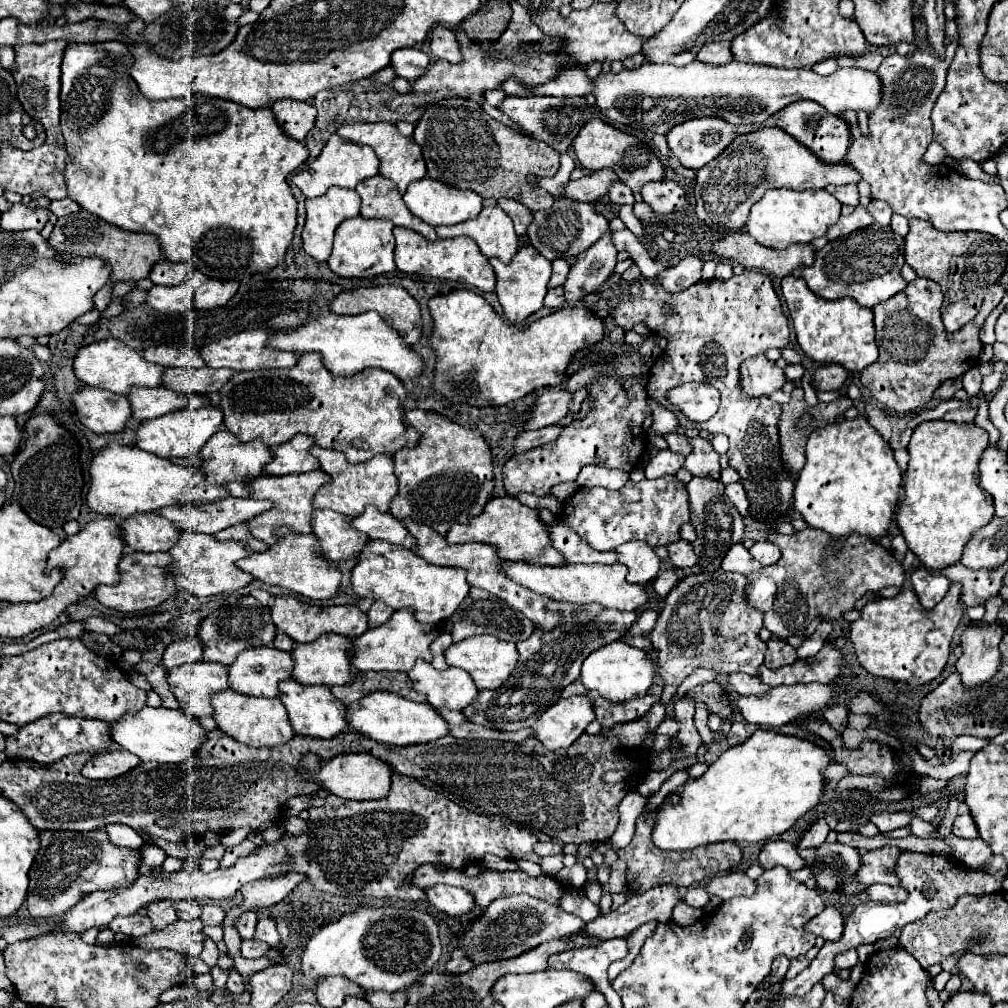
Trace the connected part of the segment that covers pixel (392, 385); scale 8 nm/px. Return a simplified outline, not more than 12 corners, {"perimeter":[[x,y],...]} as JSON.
{"perimeter":[[383,369],[241,371],[219,391],[239,441],[297,433],[367,463],[415,447]]}

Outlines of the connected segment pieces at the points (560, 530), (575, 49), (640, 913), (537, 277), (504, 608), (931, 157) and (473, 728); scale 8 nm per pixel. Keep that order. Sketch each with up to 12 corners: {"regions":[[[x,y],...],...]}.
{"regions":[[[561,521],[549,525],[555,549],[567,563],[617,561],[615,551],[595,551]],[[593,3],[567,19],[543,11],[533,21],[563,37],[571,61],[623,61],[641,53],[615,3]],[[663,885],[629,897],[585,927],[599,939],[627,937],[649,921],[669,923],[681,901]],[[523,245],[503,263],[489,259],[509,321],[543,307],[551,261]],[[471,589],[451,617],[453,643],[485,631],[525,641],[535,627],[499,597]],[[932,141],[923,156],[927,165],[943,163],[945,149]],[[475,723],[451,725],[466,740],[523,741],[531,729],[505,733]]]}

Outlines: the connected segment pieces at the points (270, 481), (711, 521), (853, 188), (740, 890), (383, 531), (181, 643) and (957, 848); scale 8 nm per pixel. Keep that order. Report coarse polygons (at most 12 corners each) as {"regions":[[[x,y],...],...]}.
{"regions":[[[321,469],[259,475],[249,485],[273,509],[247,521],[273,545],[277,529],[311,533],[313,497],[331,483]],[[721,479],[687,483],[699,557],[689,573],[715,571],[743,537],[743,517]],[[855,183],[825,187],[841,203],[857,205],[859,191]],[[745,873],[713,877],[705,891],[729,901],[753,895],[755,881]],[[367,507],[351,525],[371,539],[415,551],[415,537],[391,513]],[[195,635],[173,641],[163,655],[167,669],[201,661]],[[945,839],[955,859],[981,871],[991,851],[983,839]]]}

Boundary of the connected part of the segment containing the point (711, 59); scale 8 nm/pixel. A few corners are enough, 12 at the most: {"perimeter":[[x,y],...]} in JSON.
{"perimeter":[[729,41],[707,43],[697,59],[725,65],[733,61]]}

